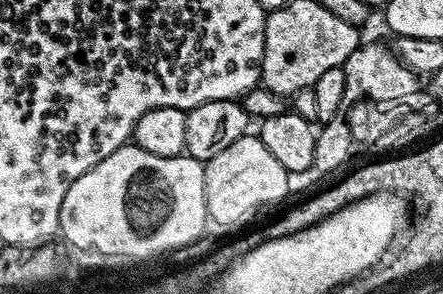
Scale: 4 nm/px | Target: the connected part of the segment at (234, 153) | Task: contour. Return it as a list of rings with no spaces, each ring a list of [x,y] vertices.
[[[244,136],[228,144],[228,148],[224,148],[224,152],[216,152],[205,167],[206,213],[209,221],[218,226],[234,226],[237,222],[248,221],[261,206],[280,201],[289,192],[292,181],[280,160],[264,148],[257,136]]]

